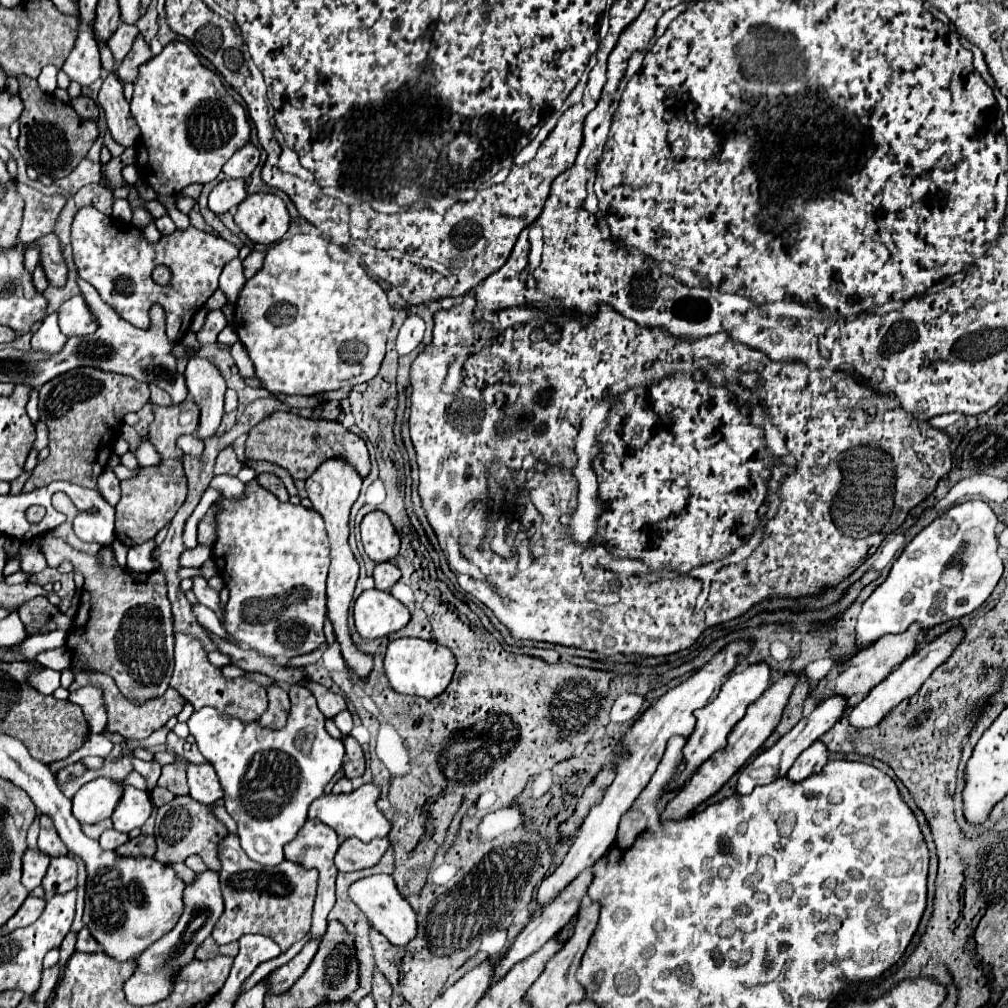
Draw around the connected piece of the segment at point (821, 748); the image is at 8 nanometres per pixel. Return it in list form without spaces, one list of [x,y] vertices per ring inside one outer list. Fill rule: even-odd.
[[[813,741],[811,743],[811,747],[807,747],[797,759],[795,759],[795,763],[793,763],[793,767],[789,769],[789,773],[787,773],[787,777],[791,779],[791,781],[801,781],[801,779],[805,779],[805,777],[809,777],[809,775],[813,775],[813,773],[819,773],[823,767],[825,767],[825,763],[829,761],[829,751],[827,751],[827,745],[823,743],[823,741]]]

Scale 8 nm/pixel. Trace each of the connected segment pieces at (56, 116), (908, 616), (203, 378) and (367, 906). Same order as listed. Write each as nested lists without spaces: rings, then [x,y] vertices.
[[[17,75],[19,81],[19,93],[23,99],[23,113],[19,117],[21,135],[19,135],[19,151],[27,165],[31,165],[37,173],[49,175],[53,179],[67,177],[79,161],[85,159],[87,151],[99,137],[99,129],[95,121],[85,121],[77,117],[77,113],[71,109],[71,105],[53,99],[51,95],[43,93],[37,87],[37,81],[27,75]]]
[[[981,499],[965,501],[961,505],[951,507],[943,515],[939,515],[931,525],[927,525],[901,553],[901,557],[893,563],[887,579],[863,601],[859,619],[857,619],[857,639],[855,653],[869,647],[885,633],[903,633],[915,621],[919,621],[925,629],[931,629],[937,623],[959,619],[971,611],[975,611],[995,589],[1001,573],[1003,561],[999,557],[999,541],[997,541],[997,515],[995,511]]]
[[[191,357],[185,369],[185,383],[189,395],[199,405],[199,427],[197,437],[209,439],[217,433],[223,419],[223,395],[225,395],[225,379],[219,369],[207,359]]]
[[[371,875],[355,881],[349,887],[349,897],[353,903],[367,915],[371,925],[383,933],[393,945],[407,945],[417,935],[417,921],[411,905],[401,897],[401,893],[395,887],[395,881],[391,875]]]

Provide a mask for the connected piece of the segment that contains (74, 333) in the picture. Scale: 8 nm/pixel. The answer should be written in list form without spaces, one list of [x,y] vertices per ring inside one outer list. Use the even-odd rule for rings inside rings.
[[[81,295],[65,301],[59,307],[57,315],[59,315],[59,327],[67,337],[83,337],[97,331],[97,323],[89,313]]]

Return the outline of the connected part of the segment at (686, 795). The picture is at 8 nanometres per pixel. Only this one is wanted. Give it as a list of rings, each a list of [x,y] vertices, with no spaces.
[[[793,671],[785,673],[785,675],[783,675],[781,679],[777,679],[757,701],[753,701],[753,703],[747,707],[745,717],[735,725],[733,733],[729,735],[727,747],[725,747],[723,751],[713,753],[713,755],[695,771],[693,779],[689,779],[689,783],[681,789],[681,793],[667,805],[667,809],[665,809],[665,813],[663,813],[661,819],[683,819],[683,817],[685,817],[689,811],[693,811],[699,803],[703,803],[707,797],[711,797],[713,793],[717,793],[717,791],[729,781],[729,777],[745,765],[745,761],[765,743],[765,739],[767,739],[767,737],[771,735],[771,731],[777,727],[777,723],[779,723],[779,719],[781,719],[781,713],[783,713],[789,697],[791,697],[795,685],[799,683],[799,677],[801,677],[801,675],[799,675],[799,673],[793,673]]]

